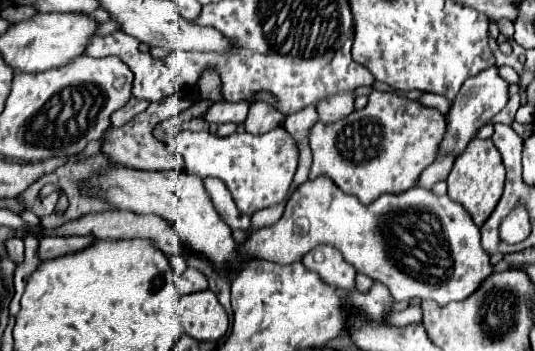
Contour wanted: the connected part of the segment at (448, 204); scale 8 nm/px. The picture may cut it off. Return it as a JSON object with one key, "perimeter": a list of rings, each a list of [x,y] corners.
{"perimeter":[[[327,177],[319,181],[307,181],[291,195],[283,217],[271,225],[257,229],[245,243],[243,253],[261,257],[265,261],[289,265],[301,261],[301,257],[311,251],[315,245],[333,245],[343,257],[355,267],[357,273],[371,277],[389,287],[395,301],[407,301],[413,297],[431,299],[441,307],[451,301],[463,301],[473,295],[481,283],[493,273],[493,265],[489,261],[489,253],[481,247],[481,233],[475,227],[471,215],[447,195],[435,197],[431,191],[423,187],[413,187],[399,195],[383,195],[371,205],[363,205],[357,197],[335,189]]]}

